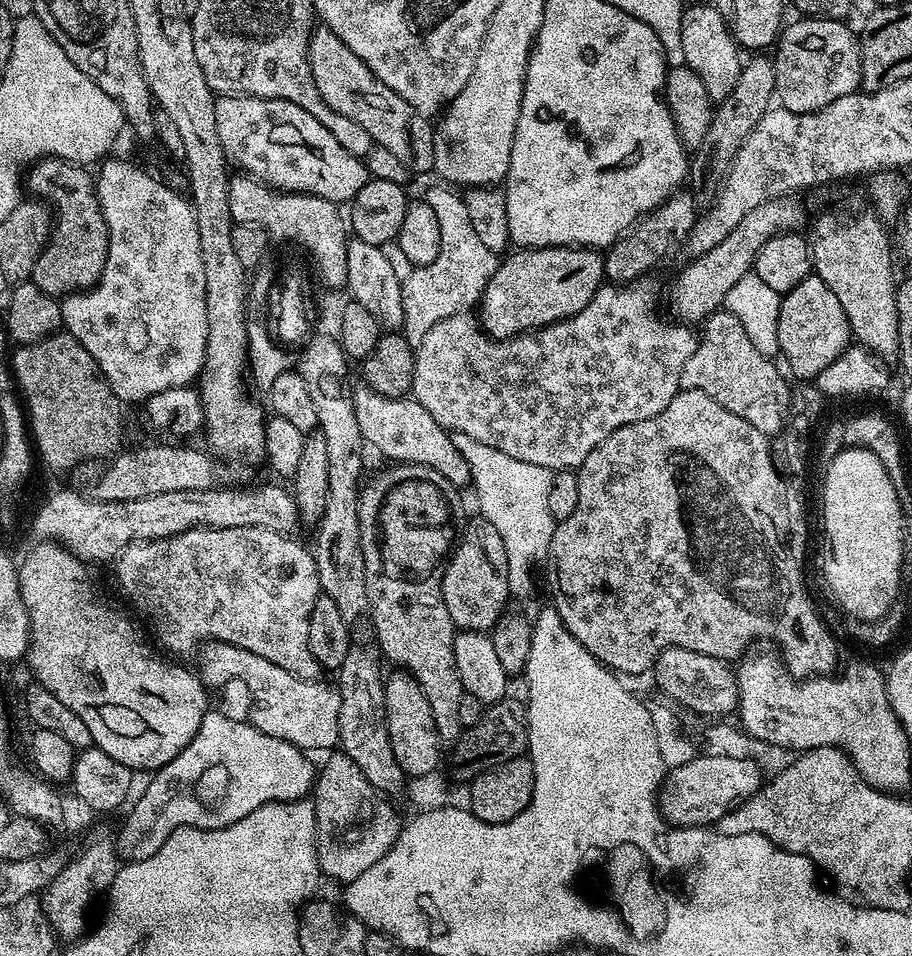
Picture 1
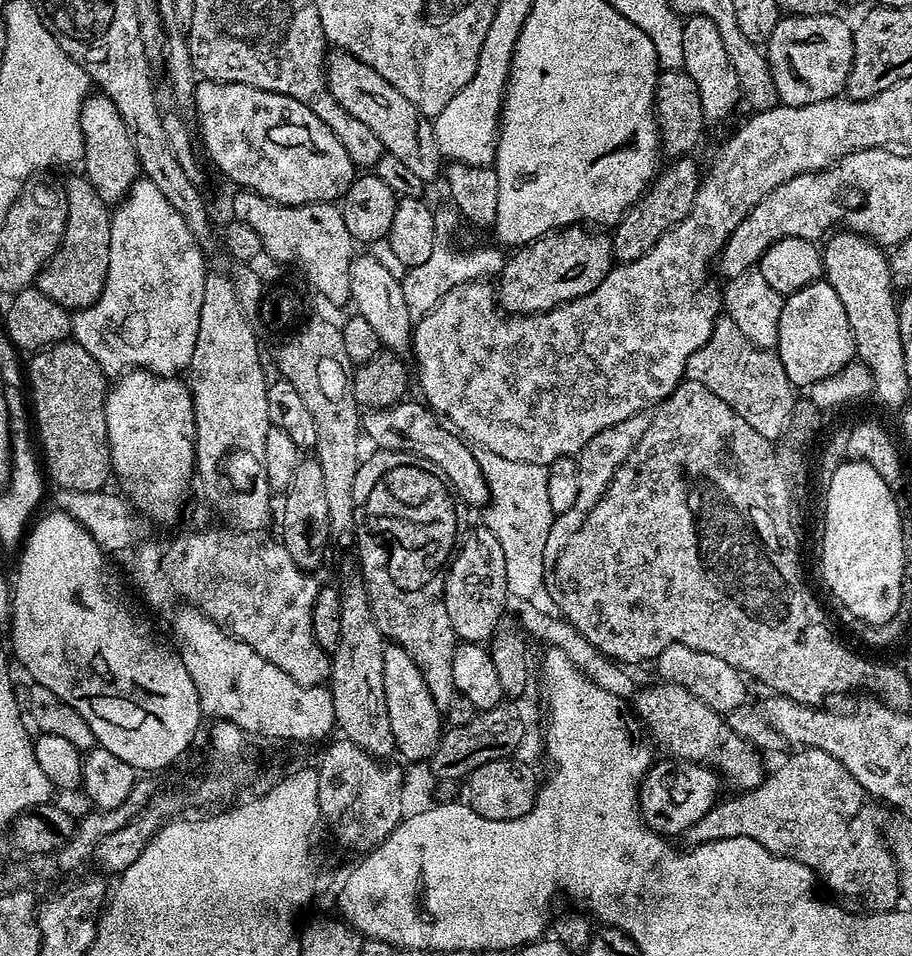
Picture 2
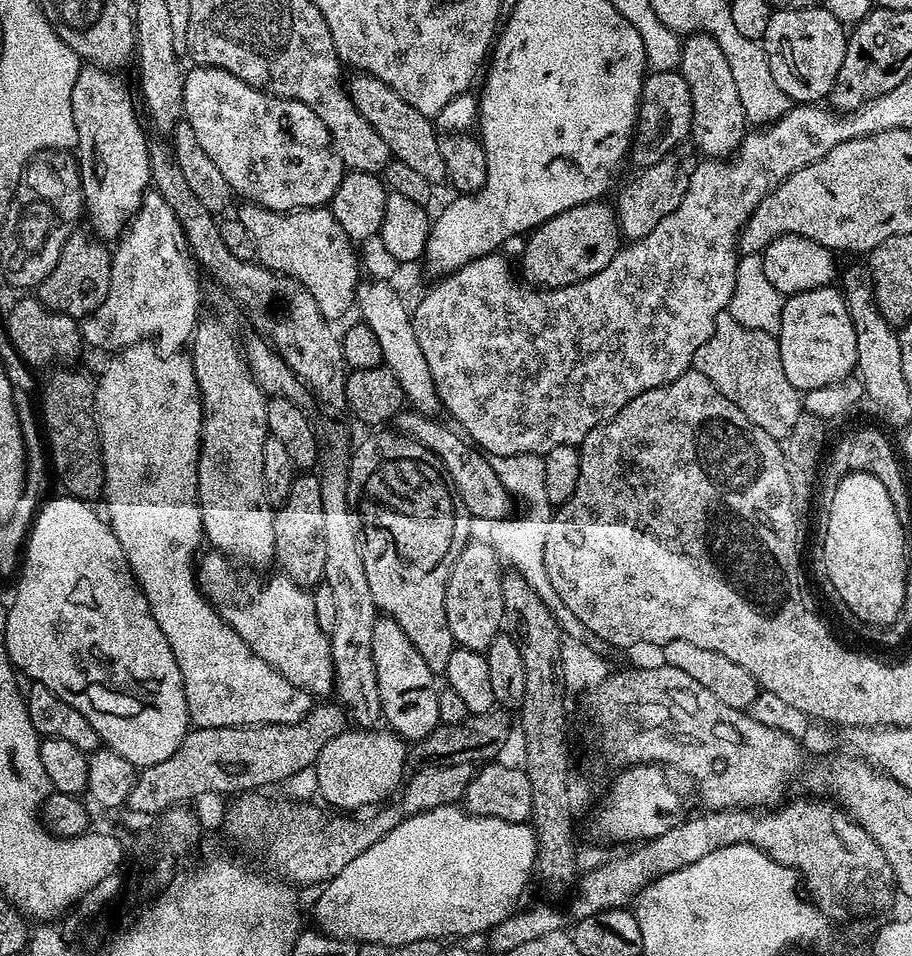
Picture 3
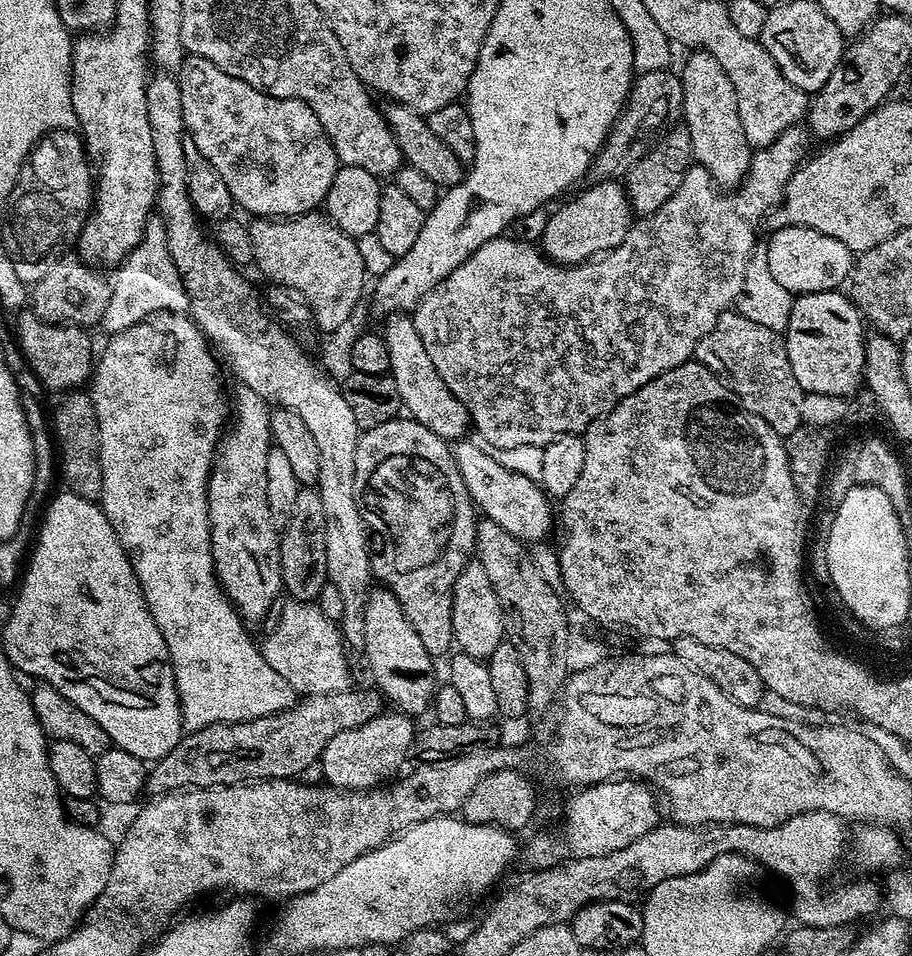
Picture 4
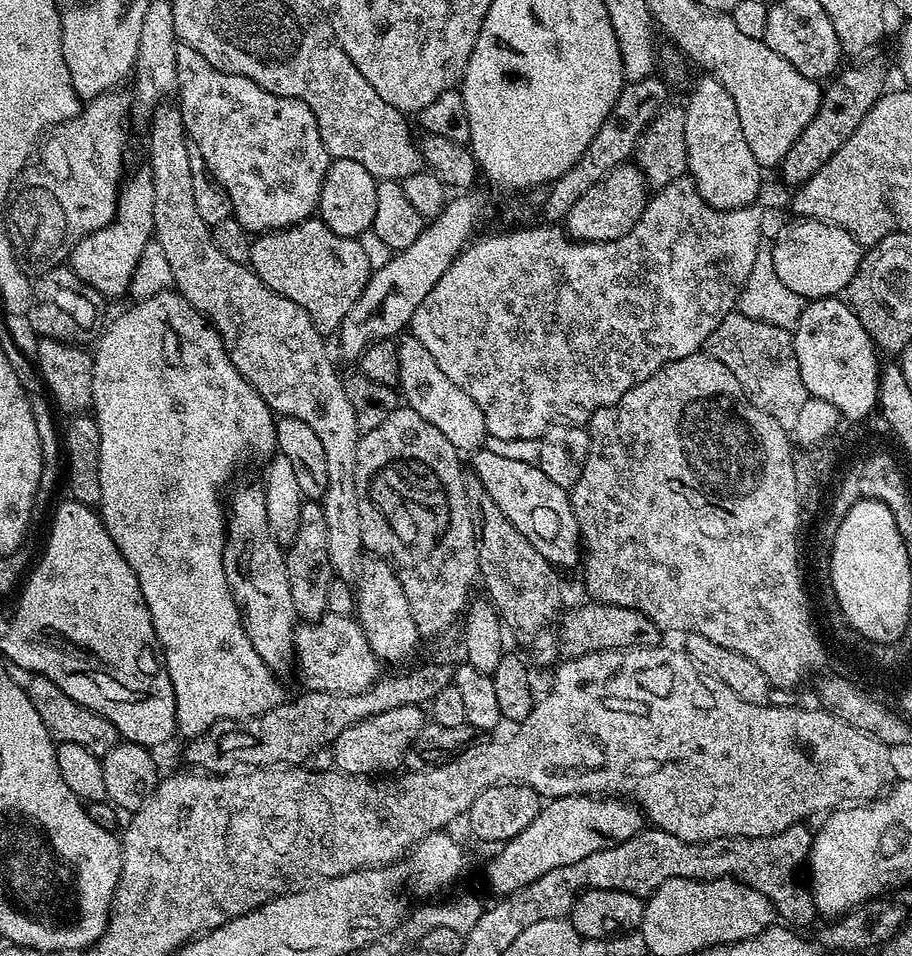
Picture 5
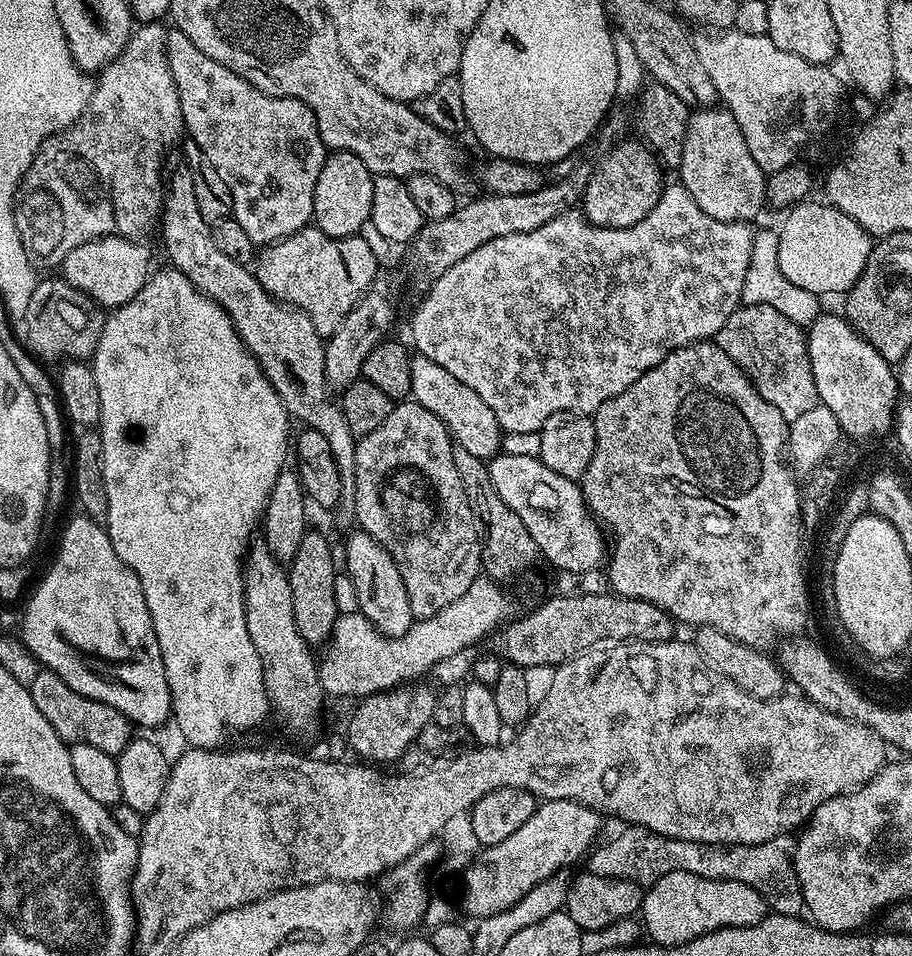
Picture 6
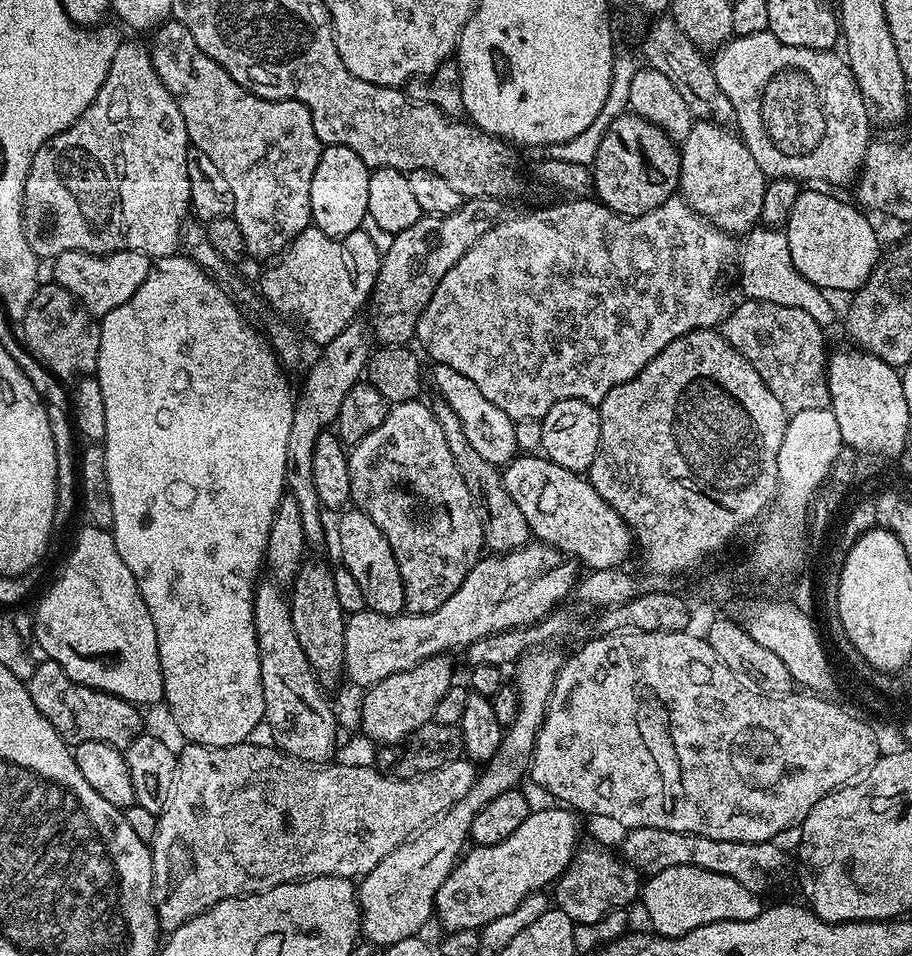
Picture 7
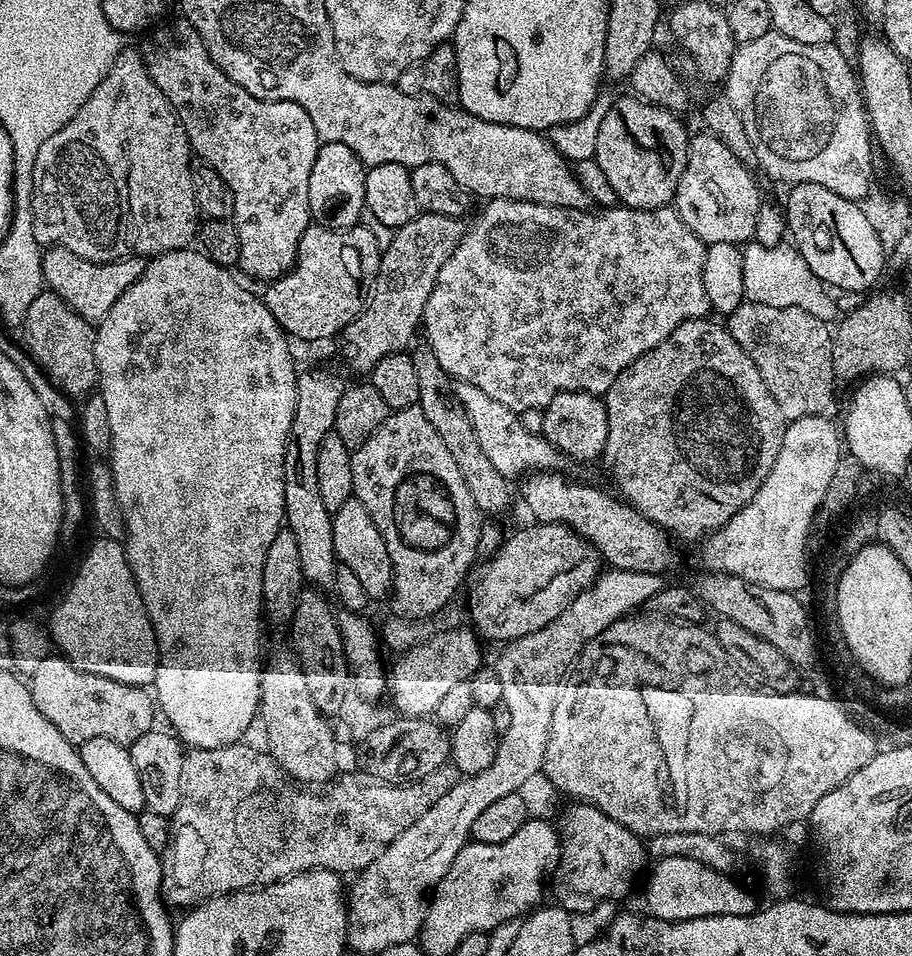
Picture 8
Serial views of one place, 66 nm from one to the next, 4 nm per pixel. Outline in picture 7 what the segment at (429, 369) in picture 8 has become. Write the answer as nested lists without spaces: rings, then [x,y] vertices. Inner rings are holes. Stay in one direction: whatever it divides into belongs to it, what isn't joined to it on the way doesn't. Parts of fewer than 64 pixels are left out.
[[[443,402],[437,404],[438,406],[435,405],[434,408],[436,417],[442,426],[442,434],[446,434],[446,446],[450,446],[450,454],[454,454],[454,466],[458,466],[458,474],[462,474],[462,482],[466,482],[466,490],[470,490],[472,504],[480,516],[485,545],[496,554],[524,547],[530,540],[528,523],[522,510],[518,510],[518,502],[514,502],[514,498],[510,498],[506,490],[501,469],[495,464],[486,462],[486,458],[482,458],[482,454],[477,454],[474,446],[470,446],[466,434],[463,433],[462,422],[454,410]]]

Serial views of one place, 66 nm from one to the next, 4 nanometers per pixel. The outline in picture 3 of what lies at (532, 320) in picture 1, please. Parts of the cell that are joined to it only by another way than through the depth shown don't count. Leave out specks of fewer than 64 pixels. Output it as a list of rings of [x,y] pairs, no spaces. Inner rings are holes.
[[[591,200],[588,204],[564,210],[545,224],[539,224],[524,242],[520,268],[518,264],[519,275],[529,285],[540,290],[565,288],[580,284],[586,278],[598,274],[598,270],[606,270],[606,266],[610,266],[622,247],[620,221],[616,219],[616,210],[611,203]]]

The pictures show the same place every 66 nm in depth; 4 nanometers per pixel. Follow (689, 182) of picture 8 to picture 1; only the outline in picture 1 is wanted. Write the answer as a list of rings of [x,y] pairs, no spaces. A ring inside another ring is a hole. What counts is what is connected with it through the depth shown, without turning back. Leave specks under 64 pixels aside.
[[[702,2],[689,3],[682,14],[682,54],[685,65],[702,78],[702,86],[706,86],[706,94],[710,94],[714,102],[726,99],[730,90],[734,90],[740,77],[742,52],[732,36],[725,13]]]

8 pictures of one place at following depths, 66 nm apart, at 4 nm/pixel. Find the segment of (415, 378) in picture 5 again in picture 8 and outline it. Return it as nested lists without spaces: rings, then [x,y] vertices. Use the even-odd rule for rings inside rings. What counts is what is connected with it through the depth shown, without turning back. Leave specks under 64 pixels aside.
[[[459,381],[455,389],[460,404],[478,434],[482,451],[503,476],[523,478],[533,472],[551,472],[561,467],[559,464],[562,453],[549,440],[544,439],[543,435],[530,434],[526,426],[522,426],[517,412],[490,398],[490,394],[482,394],[482,390],[478,390],[478,386],[473,384]]]

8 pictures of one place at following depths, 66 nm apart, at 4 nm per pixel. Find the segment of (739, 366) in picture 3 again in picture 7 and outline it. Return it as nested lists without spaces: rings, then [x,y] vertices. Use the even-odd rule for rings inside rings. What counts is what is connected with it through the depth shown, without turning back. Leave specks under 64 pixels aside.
[[[745,299],[722,321],[722,335],[770,386],[770,394],[789,412],[829,407],[828,358],[824,352],[825,329],[804,310],[778,306],[774,302]]]

